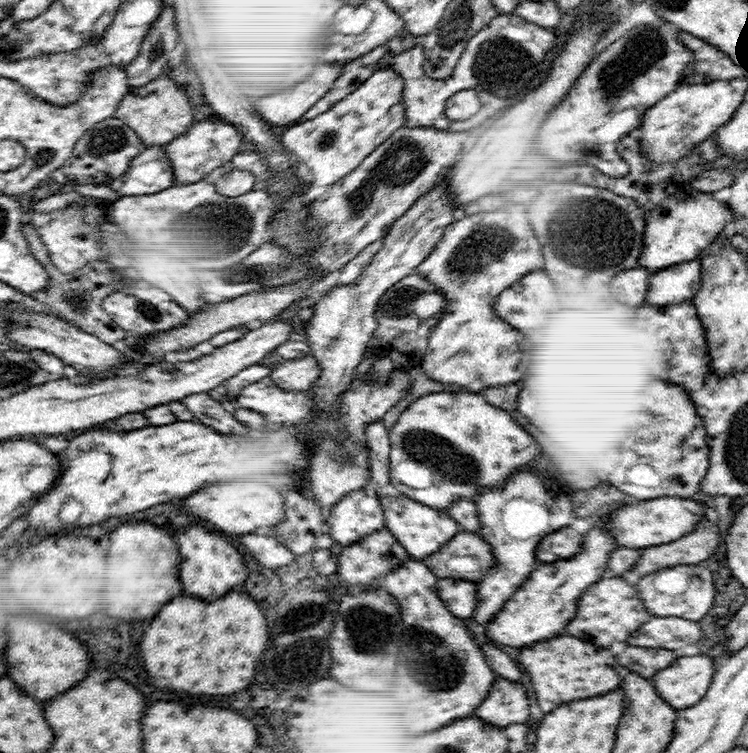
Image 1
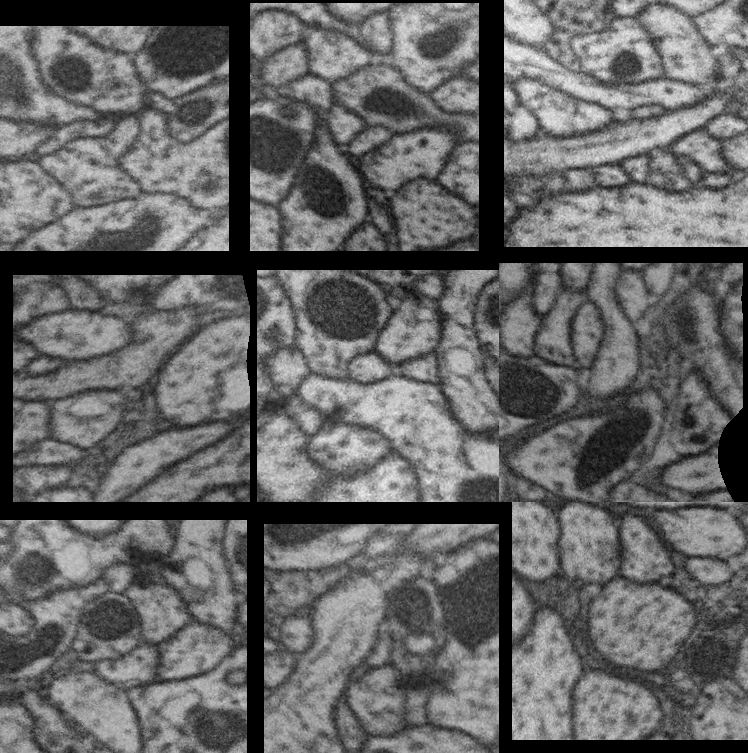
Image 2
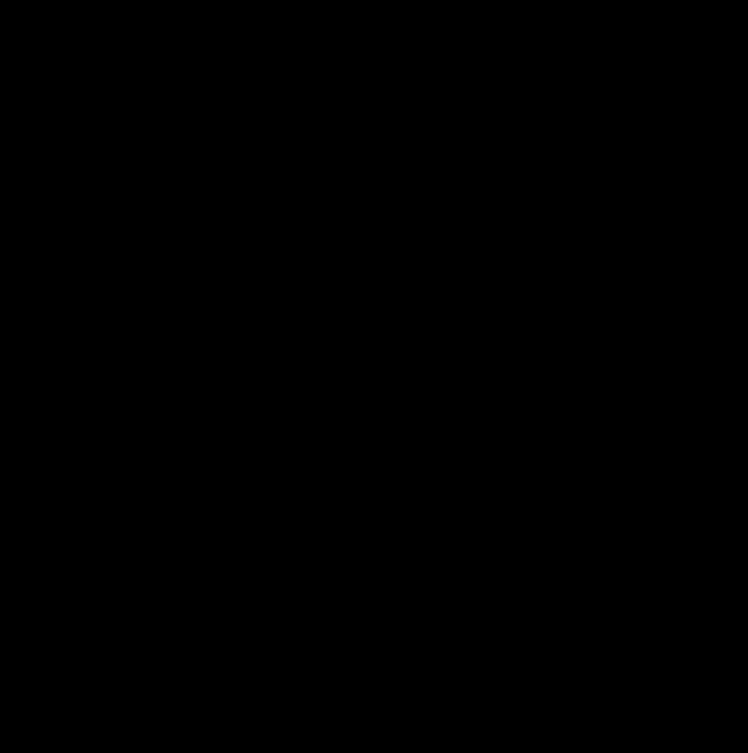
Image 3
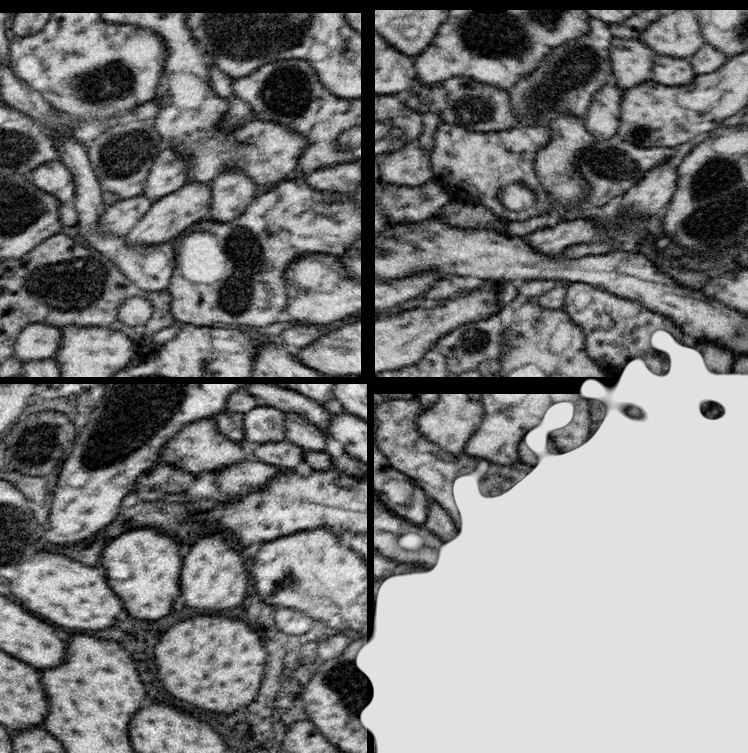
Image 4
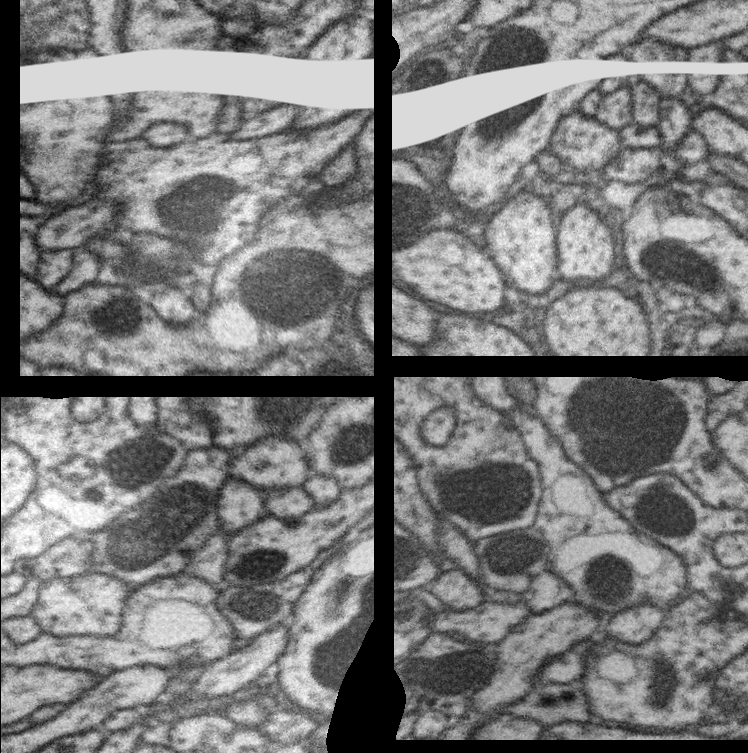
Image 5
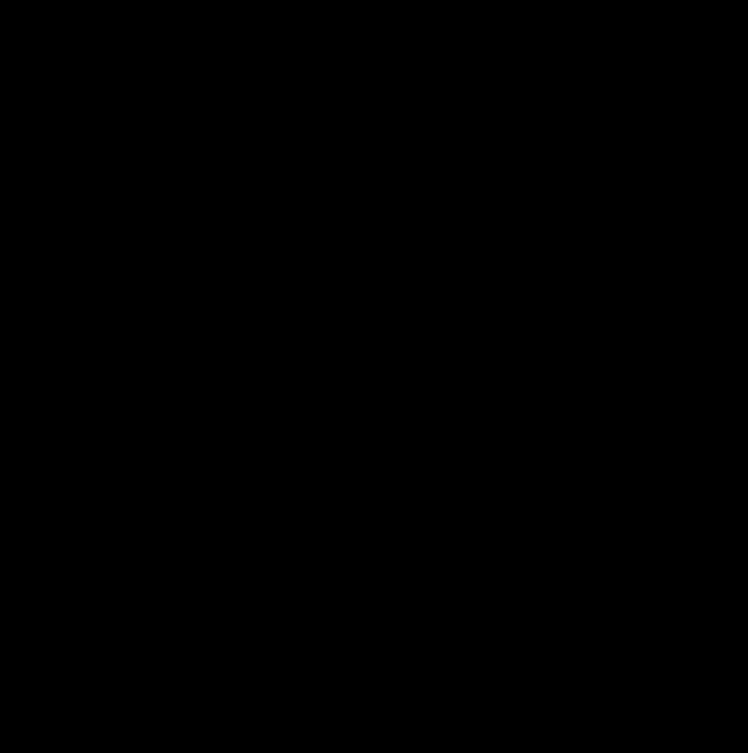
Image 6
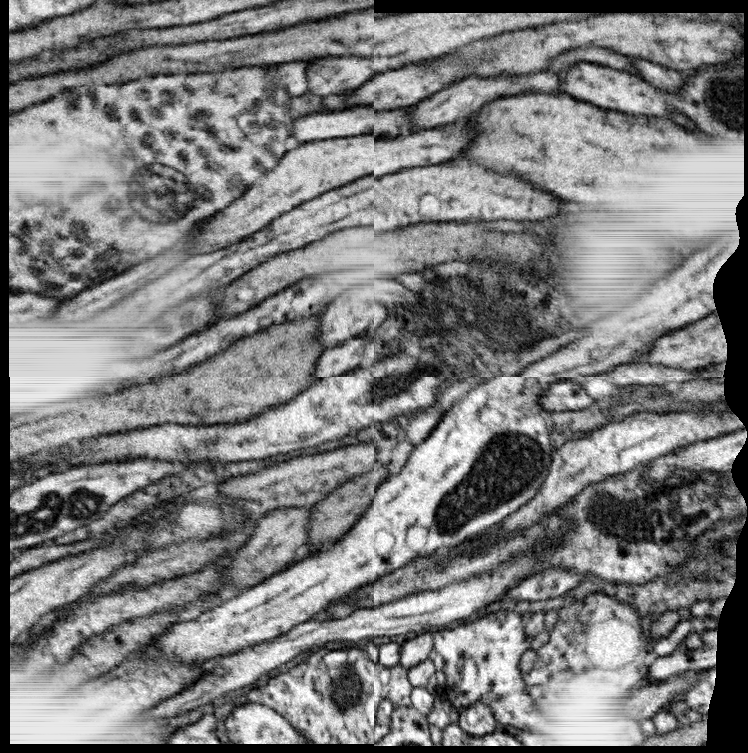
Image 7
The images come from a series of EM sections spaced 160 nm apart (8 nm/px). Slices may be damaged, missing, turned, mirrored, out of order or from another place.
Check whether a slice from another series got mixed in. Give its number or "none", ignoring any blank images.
7

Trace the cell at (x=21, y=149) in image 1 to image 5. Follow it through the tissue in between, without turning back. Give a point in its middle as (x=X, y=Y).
(x=456, y=590)

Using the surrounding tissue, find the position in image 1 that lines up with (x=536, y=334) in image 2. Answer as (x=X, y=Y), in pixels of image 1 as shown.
(x=521, y=3)

